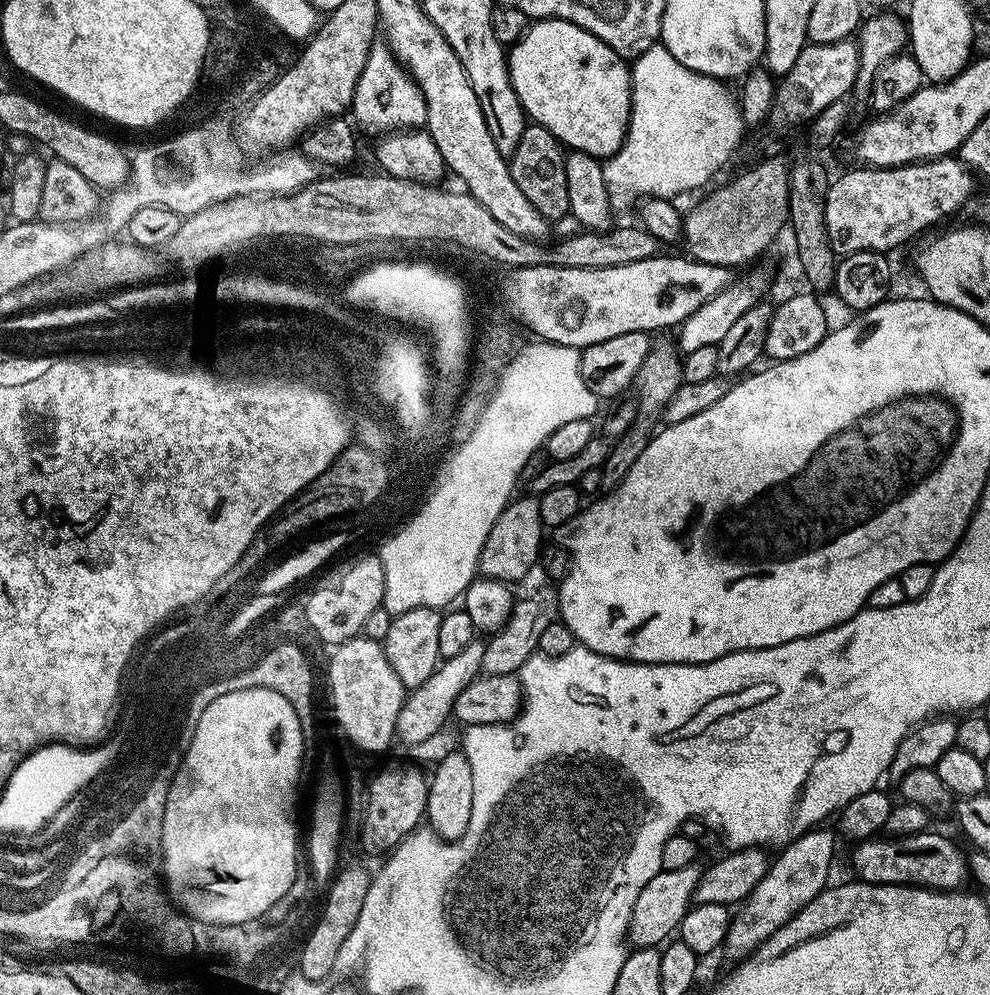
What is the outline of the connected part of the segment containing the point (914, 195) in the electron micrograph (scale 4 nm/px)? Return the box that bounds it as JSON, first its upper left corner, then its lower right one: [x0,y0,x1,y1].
[825,155,974,258]

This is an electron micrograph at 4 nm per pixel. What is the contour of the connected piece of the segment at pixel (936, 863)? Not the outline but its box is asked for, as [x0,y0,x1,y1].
[852,830,969,892]

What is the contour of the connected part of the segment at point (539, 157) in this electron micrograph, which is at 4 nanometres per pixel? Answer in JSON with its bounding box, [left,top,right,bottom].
[508,123,570,222]

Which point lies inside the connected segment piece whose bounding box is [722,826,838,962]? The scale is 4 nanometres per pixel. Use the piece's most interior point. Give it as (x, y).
(799, 872)

